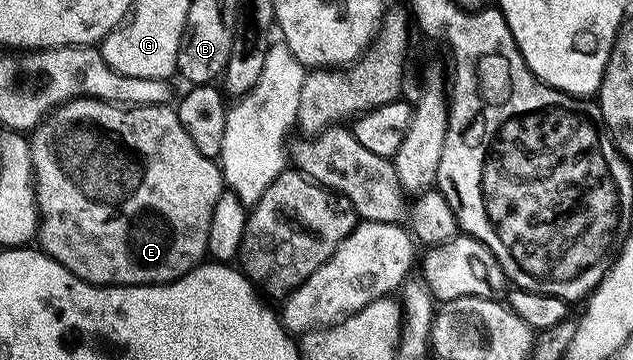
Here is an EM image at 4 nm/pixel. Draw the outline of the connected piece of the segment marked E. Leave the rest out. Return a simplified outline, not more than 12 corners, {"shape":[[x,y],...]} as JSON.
{"shape":[[170,105],[30,131],[37,246],[94,286],[208,257],[225,193]]}

